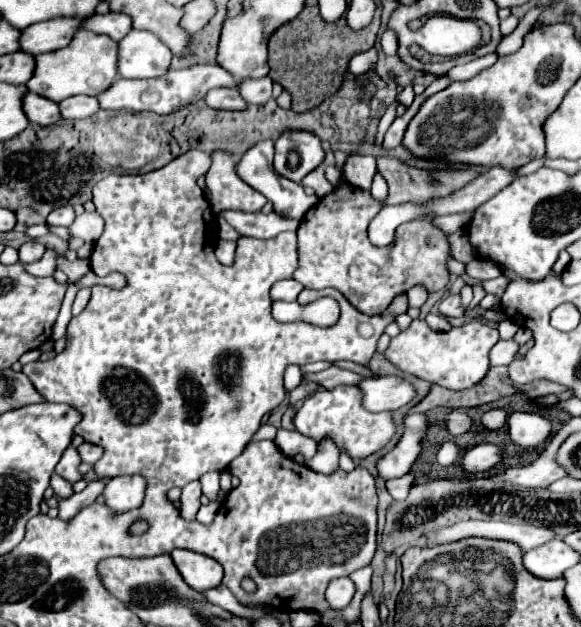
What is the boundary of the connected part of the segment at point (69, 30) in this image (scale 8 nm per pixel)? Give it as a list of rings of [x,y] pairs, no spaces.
[[[60,16],[56,20],[46,20],[44,24],[32,24],[20,36],[20,48],[24,52],[52,52],[64,48],[72,42],[74,34],[80,30],[84,18],[76,16]]]

